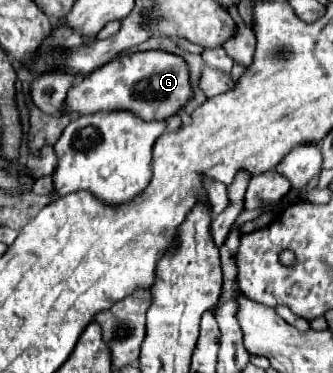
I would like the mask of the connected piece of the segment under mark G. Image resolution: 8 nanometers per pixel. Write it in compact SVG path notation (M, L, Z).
M162 49L122 53L114 61L94 69L86 79L78 81L68 91L66 109L78 115L90 115L100 111L130 111L144 121L166 121L168 117L184 111L192 99L188 63L180 55L172 55Z

